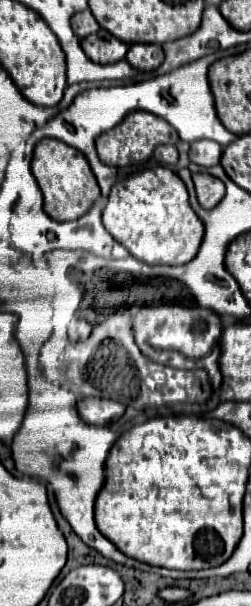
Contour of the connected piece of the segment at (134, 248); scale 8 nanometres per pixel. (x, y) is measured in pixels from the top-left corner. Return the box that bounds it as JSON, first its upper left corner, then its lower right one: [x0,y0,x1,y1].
[102,166,204,264]

